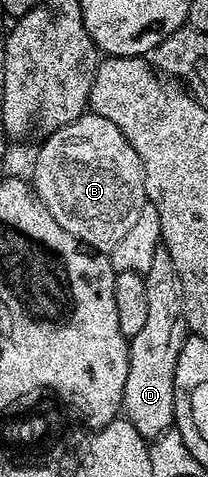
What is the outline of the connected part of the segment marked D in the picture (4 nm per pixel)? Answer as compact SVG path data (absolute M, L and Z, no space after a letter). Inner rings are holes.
M163 248L156 250L154 261L143 276L150 309L146 315L146 325L128 343L128 375L122 414L130 424L134 424L134 428L138 428L145 440L153 440L173 429L176 417L174 376L182 344L190 331L184 318L182 280L174 268L174 260L170 260L170 252Z

